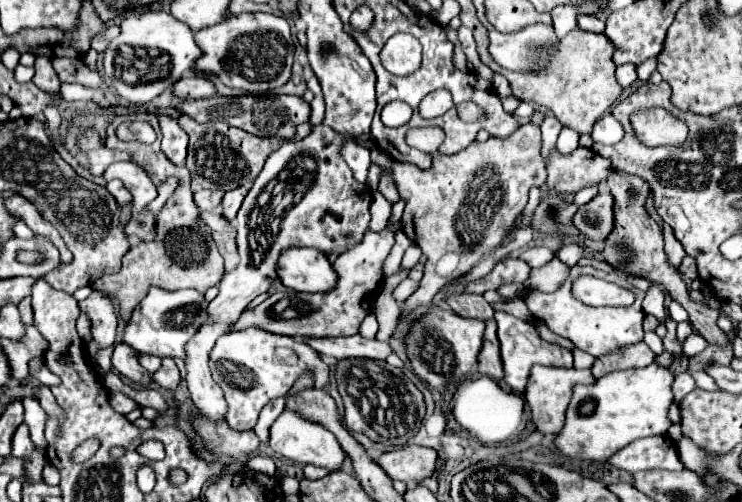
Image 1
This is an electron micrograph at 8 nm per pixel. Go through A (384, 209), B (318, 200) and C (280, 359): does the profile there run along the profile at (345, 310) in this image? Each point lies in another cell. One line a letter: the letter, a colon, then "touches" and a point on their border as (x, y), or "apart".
A: touches (377, 231)
B: touches (356, 244)
C: touches (268, 331)

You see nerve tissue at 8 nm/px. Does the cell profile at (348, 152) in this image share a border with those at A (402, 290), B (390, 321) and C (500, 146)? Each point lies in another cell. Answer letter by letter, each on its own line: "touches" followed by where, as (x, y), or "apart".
A: apart
B: apart
C: touches (370, 157)

